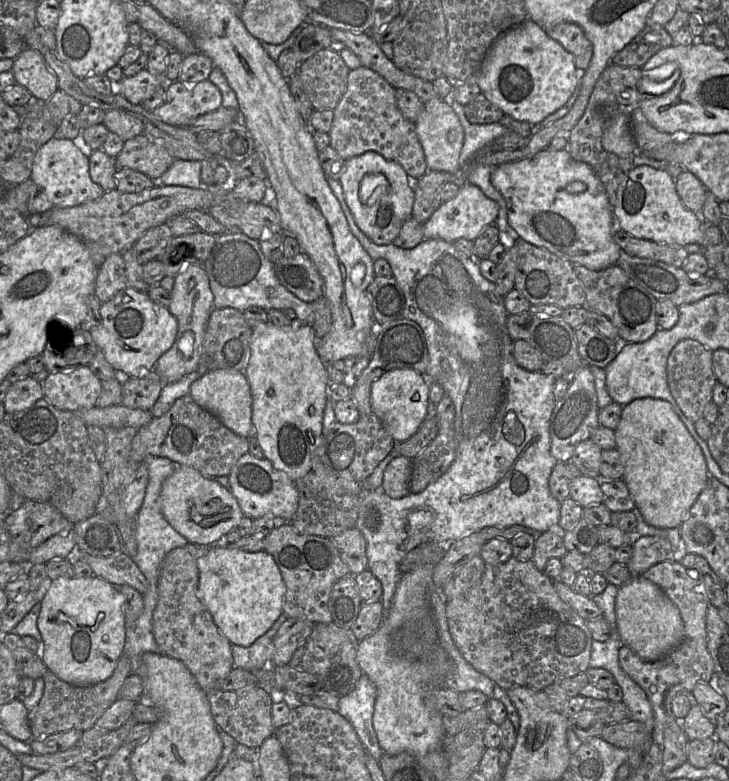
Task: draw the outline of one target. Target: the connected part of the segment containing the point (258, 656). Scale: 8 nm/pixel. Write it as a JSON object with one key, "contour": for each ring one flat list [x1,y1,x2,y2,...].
{"contour":[[281,614,272,627,249,647,233,644,231,648,235,668,241,668,246,671,255,671,265,667,271,667,274,653,273,638,280,626,287,619,286,615]]}

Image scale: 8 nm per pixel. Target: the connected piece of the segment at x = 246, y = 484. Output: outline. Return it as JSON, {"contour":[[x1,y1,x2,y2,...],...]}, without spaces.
{"contour":[[249,452,246,453,233,466,228,479,229,490,237,499,244,516,251,519,273,516,274,519,290,522,297,511,299,493,295,481,284,472,275,469,265,457,259,459]]}

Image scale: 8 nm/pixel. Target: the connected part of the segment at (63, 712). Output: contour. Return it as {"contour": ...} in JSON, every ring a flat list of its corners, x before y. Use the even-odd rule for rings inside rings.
{"contour":[[124,654,119,658,111,677,92,686,70,685,59,679,48,669,43,676,45,683,43,696,36,711,29,714,32,738,44,738,73,729,84,732,93,728,96,721,119,698,120,689,130,674,130,660]]}

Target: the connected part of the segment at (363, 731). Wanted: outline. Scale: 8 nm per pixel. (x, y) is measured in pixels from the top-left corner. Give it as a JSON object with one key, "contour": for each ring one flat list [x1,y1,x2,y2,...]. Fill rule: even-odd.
{"contour":[[363,673,355,689,340,698,337,712,350,722,367,753,379,761,384,751,373,727,375,702,376,687]]}

